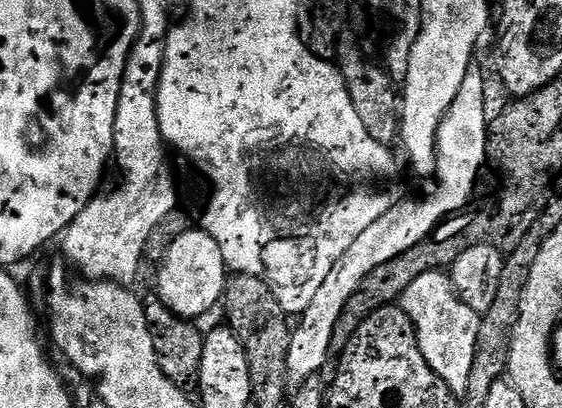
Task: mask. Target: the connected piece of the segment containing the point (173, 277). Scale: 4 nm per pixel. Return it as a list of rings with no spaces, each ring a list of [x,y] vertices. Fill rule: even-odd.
[[[200,228],[190,229],[172,244],[159,270],[161,272],[156,291],[159,301],[181,318],[195,320],[212,306],[220,304],[225,295],[228,267],[223,252],[216,240]]]

